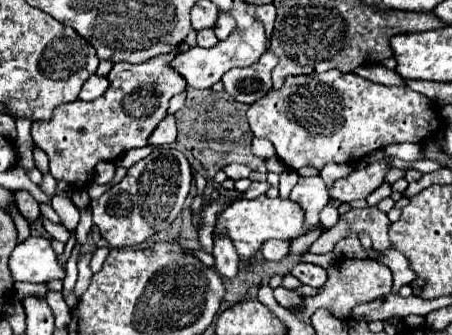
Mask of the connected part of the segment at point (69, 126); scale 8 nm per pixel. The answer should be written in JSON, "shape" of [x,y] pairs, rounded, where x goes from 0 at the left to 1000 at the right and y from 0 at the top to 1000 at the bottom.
{"shape":[[[398,146],[385,152],[385,158],[372,158],[372,164],[350,164],[350,170],[323,182],[323,188],[310,188],[310,194],[252,188],[248,212],[239,218],[243,260],[239,260],[239,272],[235,272],[226,290],[217,290],[217,296],[208,296],[208,301],[159,301],[159,307],[142,307],[142,313],[133,313],[133,319],[119,325],[119,343],[115,343],[115,355],[111,355],[106,367],[102,367],[102,361],[75,361],[75,367],[71,367],[71,415],[75,415],[75,427],[106,463],[106,475],[111,475],[111,522],[115,522],[124,540],[142,540],[142,546],[150,546],[150,552],[159,552],[159,558],[168,558],[168,564],[186,564],[186,558],[199,552],[204,522],[208,522],[208,499],[212,499],[221,481],[257,481],[265,463],[274,463],[274,457],[279,457],[283,445],[292,445],[292,439],[323,439],[323,433],[327,433],[327,409],[336,403],[336,391],[350,379],[350,367],[354,367],[354,361],[367,349],[367,337],[372,337],[372,301],[376,301],[376,290],[412,266],[412,242],[376,200],[376,182],[381,182],[394,158],[398,158]]]}

